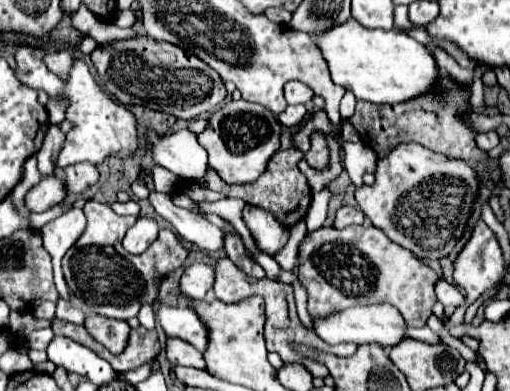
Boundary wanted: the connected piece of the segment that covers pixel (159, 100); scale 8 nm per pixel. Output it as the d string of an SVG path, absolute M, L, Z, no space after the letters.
M145 35L135 39L97 45L91 61L111 93L123 105L145 105L155 111L175 115L179 119L197 119L201 113L213 113L227 97L225 85L217 71L203 63L197 55L183 51L171 43L159 43Z

